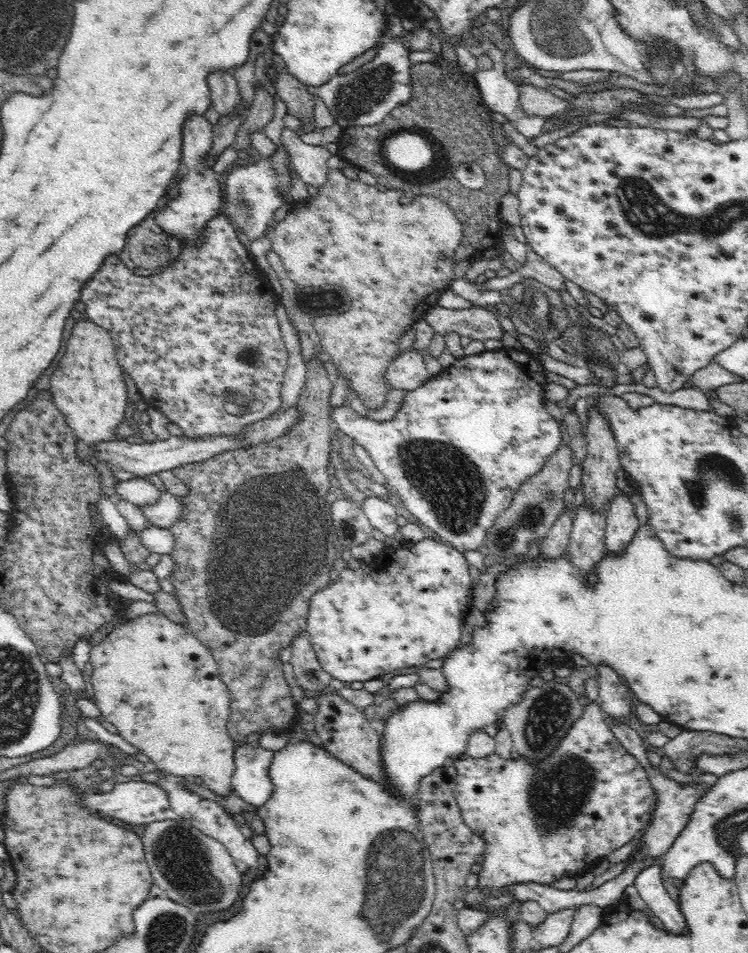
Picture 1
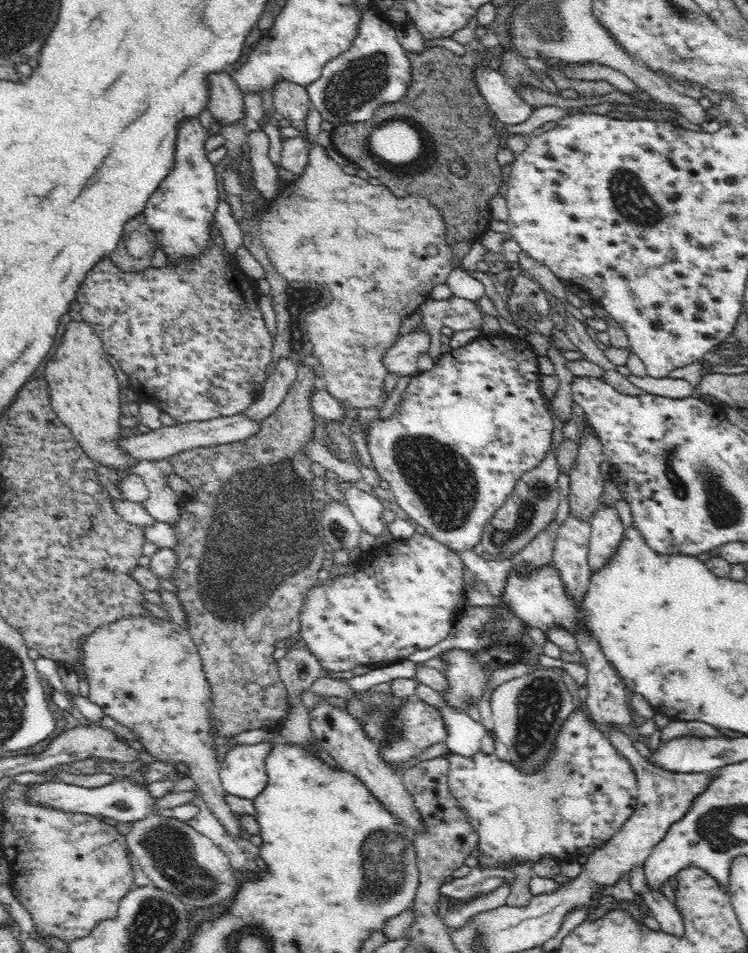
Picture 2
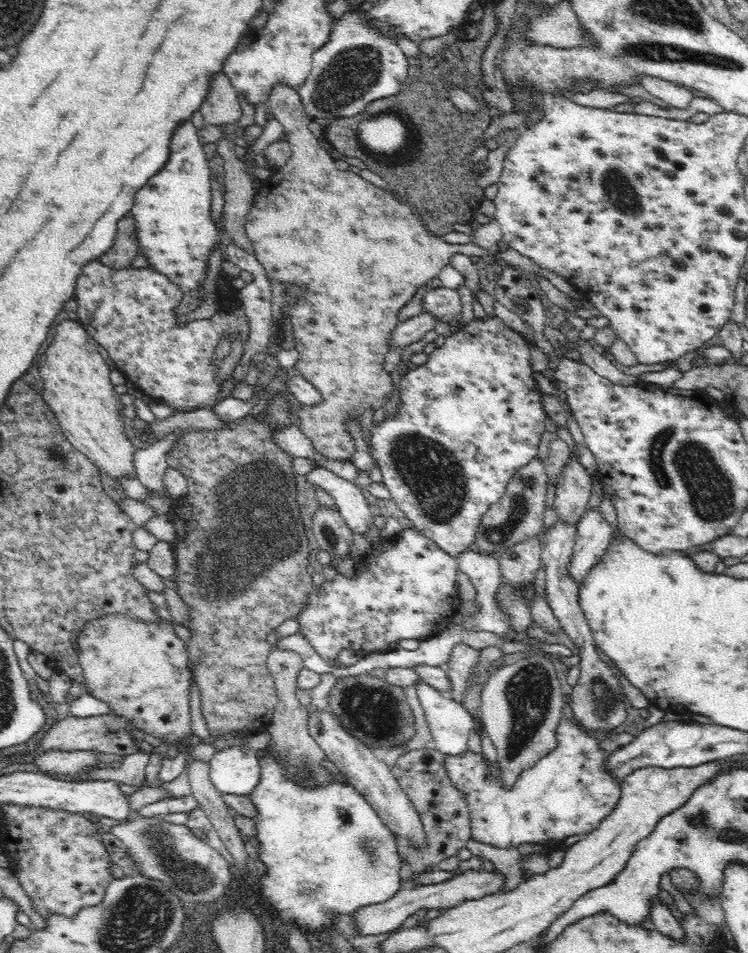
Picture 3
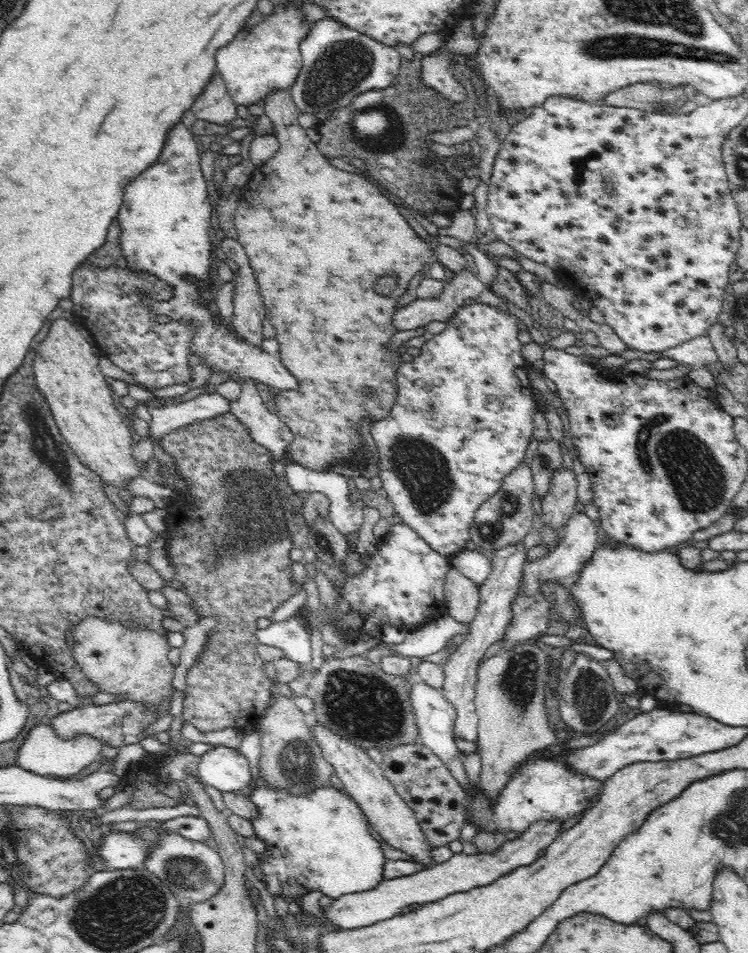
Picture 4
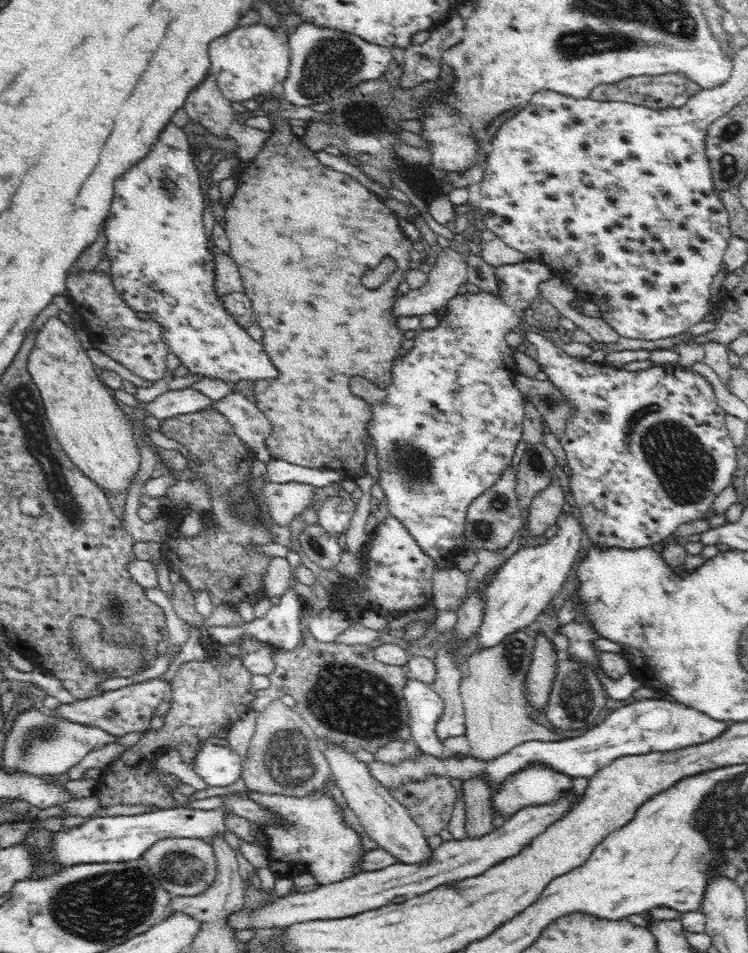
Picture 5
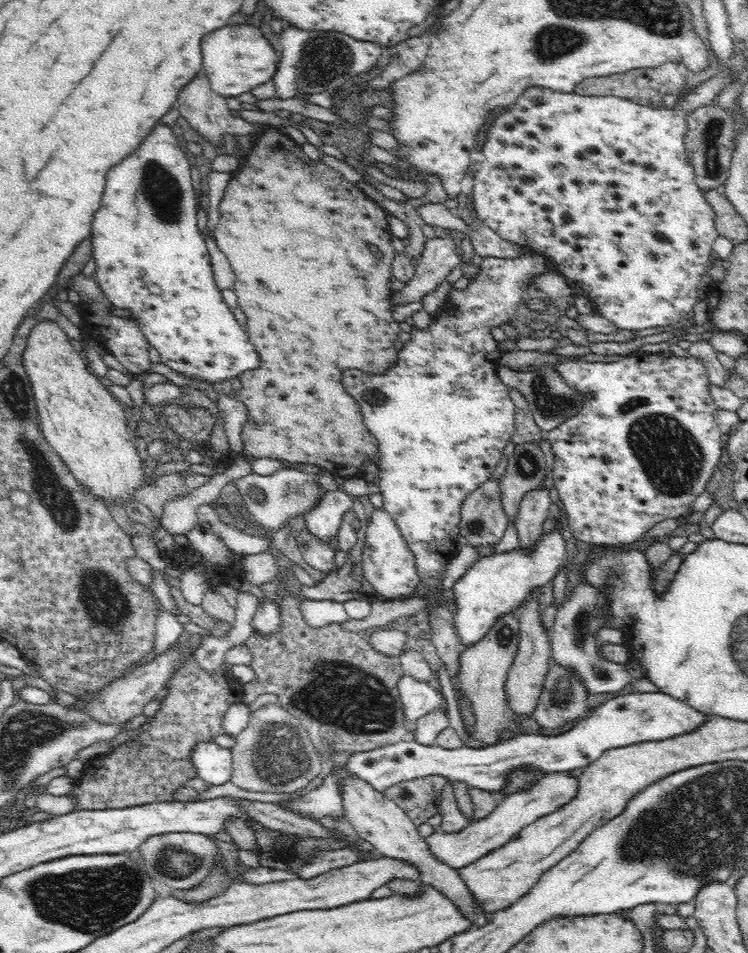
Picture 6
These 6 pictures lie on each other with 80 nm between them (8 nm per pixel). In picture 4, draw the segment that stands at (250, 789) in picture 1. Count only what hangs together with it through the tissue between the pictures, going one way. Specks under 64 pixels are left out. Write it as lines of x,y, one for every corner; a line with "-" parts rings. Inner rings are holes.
226,746
211,747
200,757
197,767
199,778
216,790
246,792
252,781
250,762
238,749

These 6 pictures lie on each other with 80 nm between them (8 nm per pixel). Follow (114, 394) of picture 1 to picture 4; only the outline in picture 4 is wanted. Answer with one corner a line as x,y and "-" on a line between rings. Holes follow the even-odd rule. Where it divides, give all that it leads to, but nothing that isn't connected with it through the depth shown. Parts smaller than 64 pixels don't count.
56,319
47,325
47,330
48,338
38,346
34,355
33,370
52,420
69,448
90,471
102,482
124,488
128,480
140,476
141,469
134,458
136,443
132,441
129,424
114,406
110,381
101,372
100,354
84,334
80,334
75,320

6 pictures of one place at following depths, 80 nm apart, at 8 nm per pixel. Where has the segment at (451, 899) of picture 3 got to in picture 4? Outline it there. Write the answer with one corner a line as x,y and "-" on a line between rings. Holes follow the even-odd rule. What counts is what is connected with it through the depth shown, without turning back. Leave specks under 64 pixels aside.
540,822
534,824
528,832
518,834
516,840
504,840
504,848
496,854
480,854
480,856
468,856
468,854
454,854
450,862
444,866
430,866
428,872
422,872
418,876
410,878
396,878
396,880
386,880
378,890
366,892
366,894
352,894
344,896
340,900
332,900
328,912
324,914
324,920
328,920
332,925
343,927
364,927
375,925
376,922
385,921
395,917
396,913
412,906
414,903
428,903
439,901
453,894
466,894
476,887
492,886
500,878
512,874
512,870
526,865
533,865
541,855
546,854
548,838
560,834
557,824

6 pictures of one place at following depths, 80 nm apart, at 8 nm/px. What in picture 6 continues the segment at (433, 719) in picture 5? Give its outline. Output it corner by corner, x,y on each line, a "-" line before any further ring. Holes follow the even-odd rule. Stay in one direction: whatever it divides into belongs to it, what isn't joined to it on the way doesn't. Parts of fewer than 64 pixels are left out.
404,674
398,681
398,690
403,702
404,714
410,722
408,730
414,732
419,720
434,710
446,708
442,693
433,689
429,683
422,682

